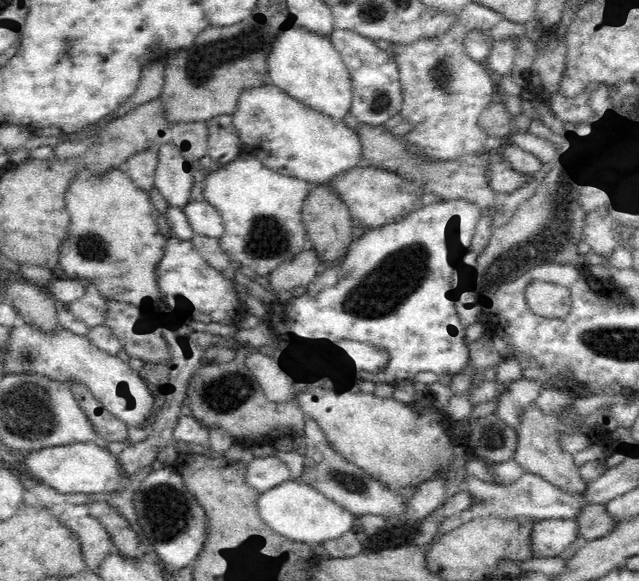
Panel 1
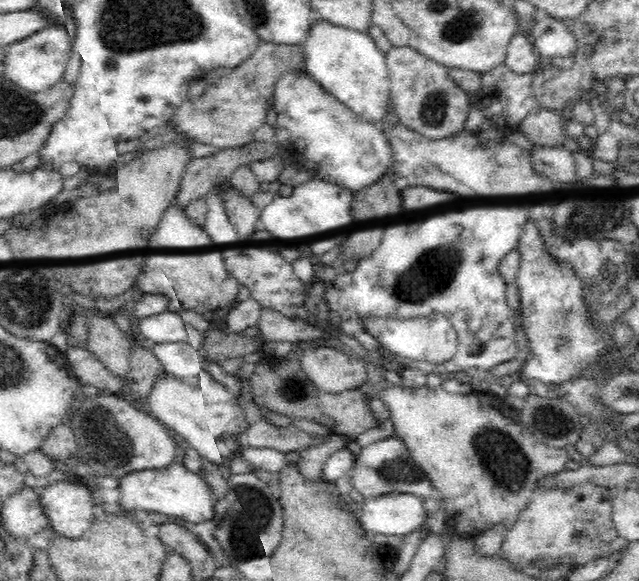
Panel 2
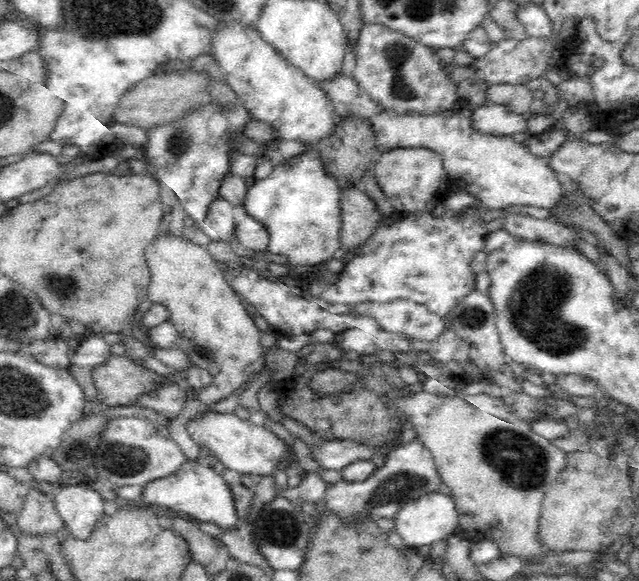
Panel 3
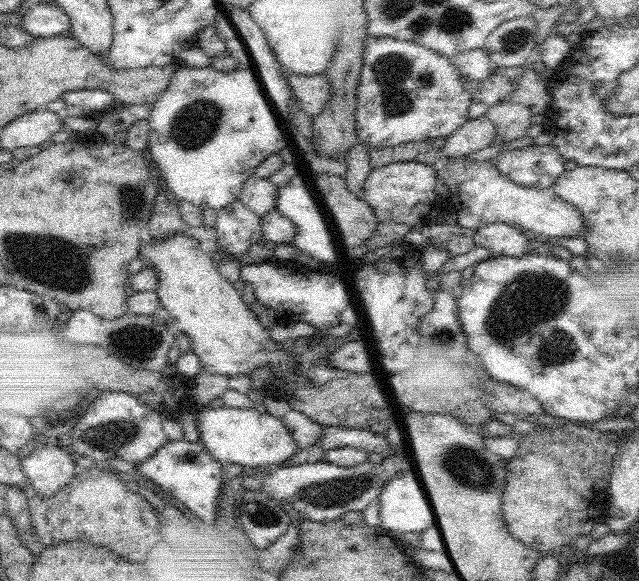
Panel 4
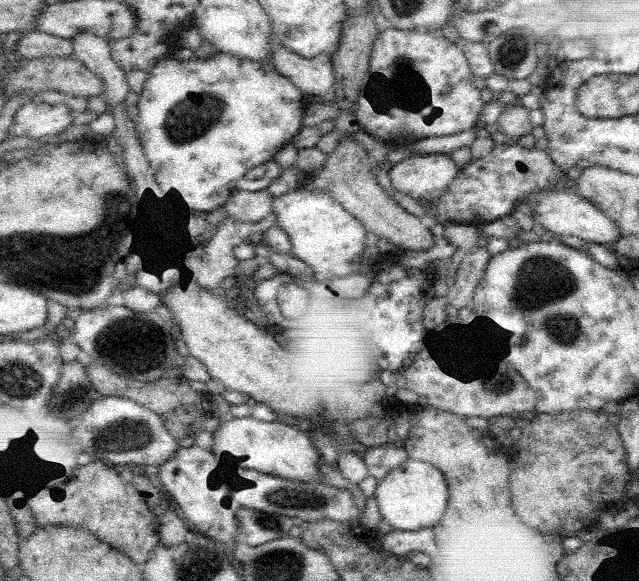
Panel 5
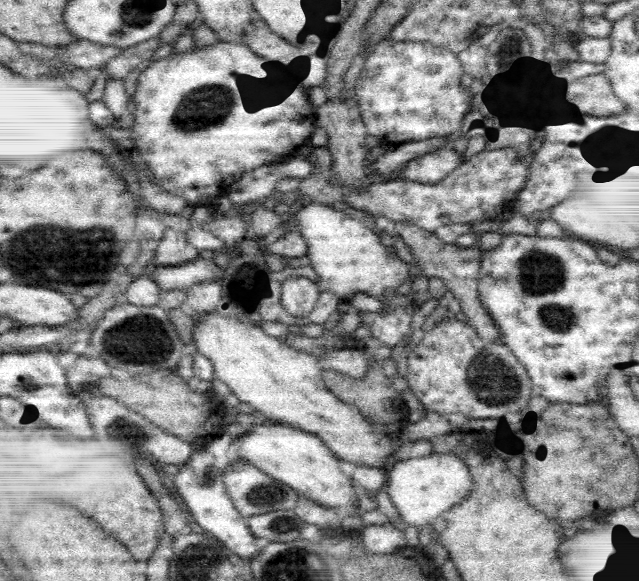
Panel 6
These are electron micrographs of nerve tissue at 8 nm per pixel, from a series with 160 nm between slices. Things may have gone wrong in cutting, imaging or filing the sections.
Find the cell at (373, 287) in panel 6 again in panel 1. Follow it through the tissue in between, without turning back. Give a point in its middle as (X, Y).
(265, 228)

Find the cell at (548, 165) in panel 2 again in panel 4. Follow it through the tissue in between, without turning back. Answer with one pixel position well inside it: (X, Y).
(479, 133)

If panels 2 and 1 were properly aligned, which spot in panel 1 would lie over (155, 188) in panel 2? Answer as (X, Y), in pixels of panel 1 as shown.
(104, 166)

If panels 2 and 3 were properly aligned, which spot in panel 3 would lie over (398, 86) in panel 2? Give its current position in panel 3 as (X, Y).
(359, 62)

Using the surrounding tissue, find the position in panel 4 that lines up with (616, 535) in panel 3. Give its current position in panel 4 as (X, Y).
(568, 546)

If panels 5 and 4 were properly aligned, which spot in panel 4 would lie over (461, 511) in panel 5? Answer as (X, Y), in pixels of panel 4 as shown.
(450, 516)

